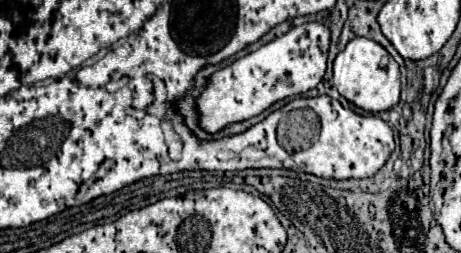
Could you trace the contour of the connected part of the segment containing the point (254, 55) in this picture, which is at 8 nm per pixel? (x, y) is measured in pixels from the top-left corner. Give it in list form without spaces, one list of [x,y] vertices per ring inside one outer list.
[[[309,22],[290,28],[284,36],[220,68],[208,78],[204,92],[196,98],[198,126],[208,134],[216,134],[228,124],[262,114],[284,98],[294,98],[316,88],[326,72],[330,40],[330,30],[325,25]]]

